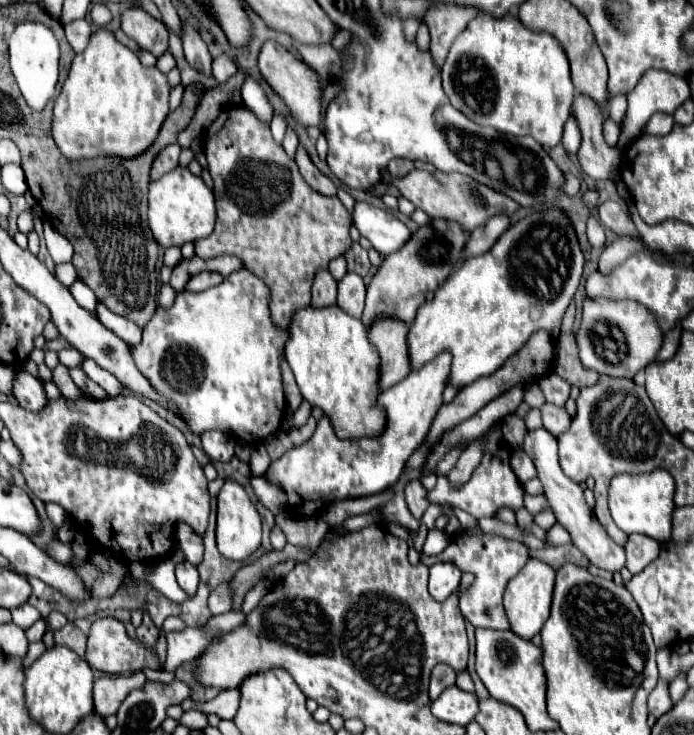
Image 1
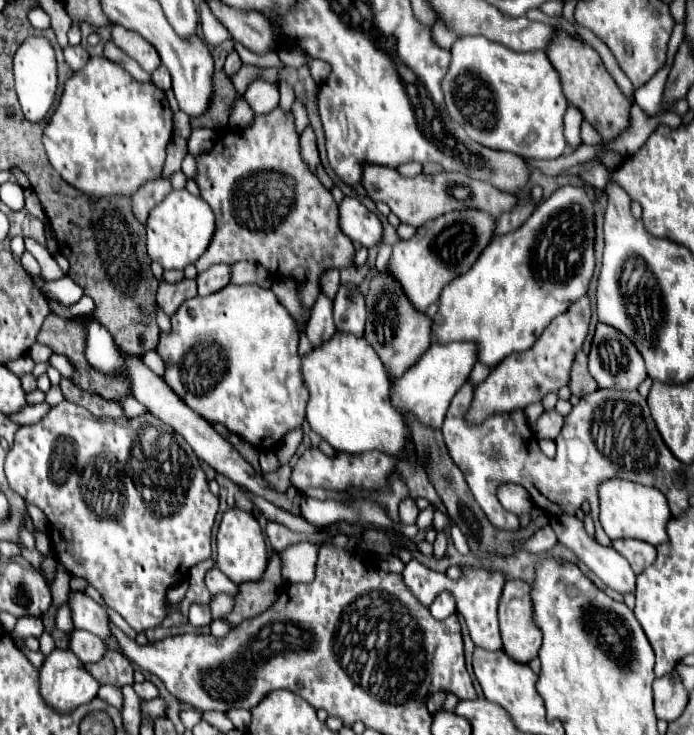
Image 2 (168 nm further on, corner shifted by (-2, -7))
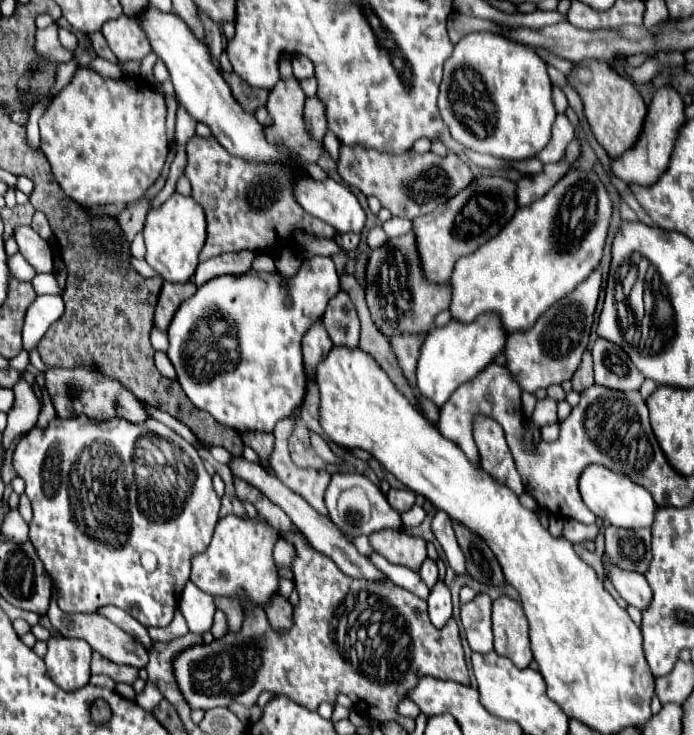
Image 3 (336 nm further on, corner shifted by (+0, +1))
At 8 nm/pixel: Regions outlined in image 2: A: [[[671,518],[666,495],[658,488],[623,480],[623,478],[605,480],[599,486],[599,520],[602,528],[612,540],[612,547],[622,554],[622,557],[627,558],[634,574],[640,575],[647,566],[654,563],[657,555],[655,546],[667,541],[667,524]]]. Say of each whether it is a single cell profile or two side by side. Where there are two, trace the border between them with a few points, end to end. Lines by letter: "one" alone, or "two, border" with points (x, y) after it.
A: two, border (612, 541), (618, 538), (635, 538), (648, 541), (654, 546)

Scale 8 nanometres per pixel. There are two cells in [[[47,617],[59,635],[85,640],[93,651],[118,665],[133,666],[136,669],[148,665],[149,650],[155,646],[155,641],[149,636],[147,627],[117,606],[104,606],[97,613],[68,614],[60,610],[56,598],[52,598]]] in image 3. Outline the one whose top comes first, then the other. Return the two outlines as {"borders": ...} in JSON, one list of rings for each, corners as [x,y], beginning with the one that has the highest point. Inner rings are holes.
{"borders":[[[[52,598],[47,617],[59,635],[85,640],[93,651],[100,653],[101,656],[118,665],[133,666],[136,669],[145,668],[148,665],[149,650],[146,650],[139,640],[132,638],[127,632],[116,627],[112,621],[108,621],[108,618],[99,613],[68,614],[60,610],[56,604],[56,598]]],[[[111,605],[99,608],[97,613],[108,618],[108,621],[112,621],[116,627],[127,632],[132,638],[139,640],[146,650],[152,650],[152,646],[155,646],[155,641],[149,636],[147,627],[142,626],[128,612]]]]}

